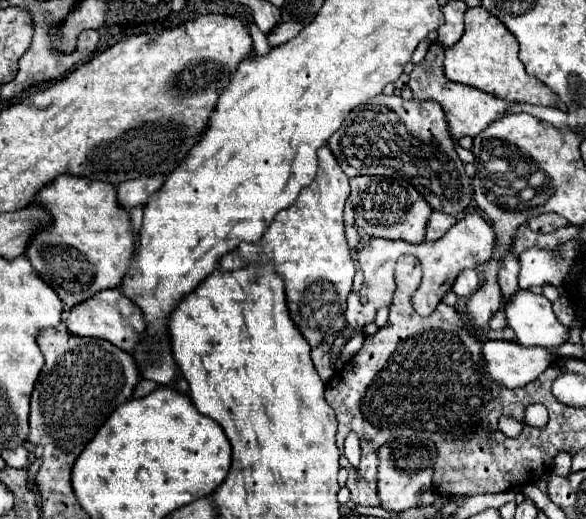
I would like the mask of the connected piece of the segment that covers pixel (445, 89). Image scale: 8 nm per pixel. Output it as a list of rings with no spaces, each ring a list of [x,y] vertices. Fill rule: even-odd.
[[[432,44],[426,58],[420,64],[416,64],[414,70],[410,72],[410,88],[412,88],[416,100],[436,100],[436,102],[440,102],[440,106],[446,114],[446,120],[450,124],[450,132],[452,132],[454,140],[458,140],[460,136],[466,136],[466,134],[468,136],[480,134],[488,124],[502,118],[502,114],[516,104],[516,102],[510,102],[510,100],[490,96],[488,92],[482,92],[478,88],[470,88],[466,84],[458,84],[458,82],[448,80],[444,76],[442,60],[444,60],[444,48],[440,44]]]

